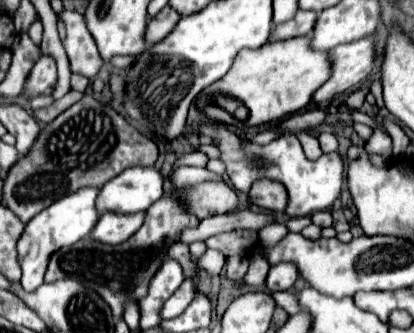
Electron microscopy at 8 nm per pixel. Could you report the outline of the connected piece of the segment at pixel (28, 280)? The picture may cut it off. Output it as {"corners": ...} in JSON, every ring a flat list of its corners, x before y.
{"corners":[[82,188,82,190,74,192,74,194,64,196,58,202,54,202,52,206,48,206,40,214,36,214,26,224,22,236,20,236,18,244,16,244,18,264,22,268,22,288,24,290,32,292,44,282,44,274,46,274,50,256,56,250,60,250,62,246,72,246,74,242,88,236,88,232,94,228,94,224,98,220,96,196,98,196,98,188]]}

